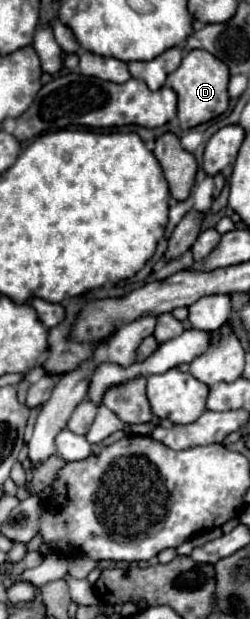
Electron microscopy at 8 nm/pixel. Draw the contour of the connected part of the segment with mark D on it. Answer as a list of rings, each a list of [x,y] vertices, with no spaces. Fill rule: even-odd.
[[[192,49],[182,59],[182,65],[168,75],[166,87],[174,89],[178,95],[178,119],[184,131],[200,123],[206,123],[228,109],[228,91],[226,91],[228,79],[230,73],[226,65],[222,65],[222,61],[218,61],[214,55],[206,53],[204,49]]]

